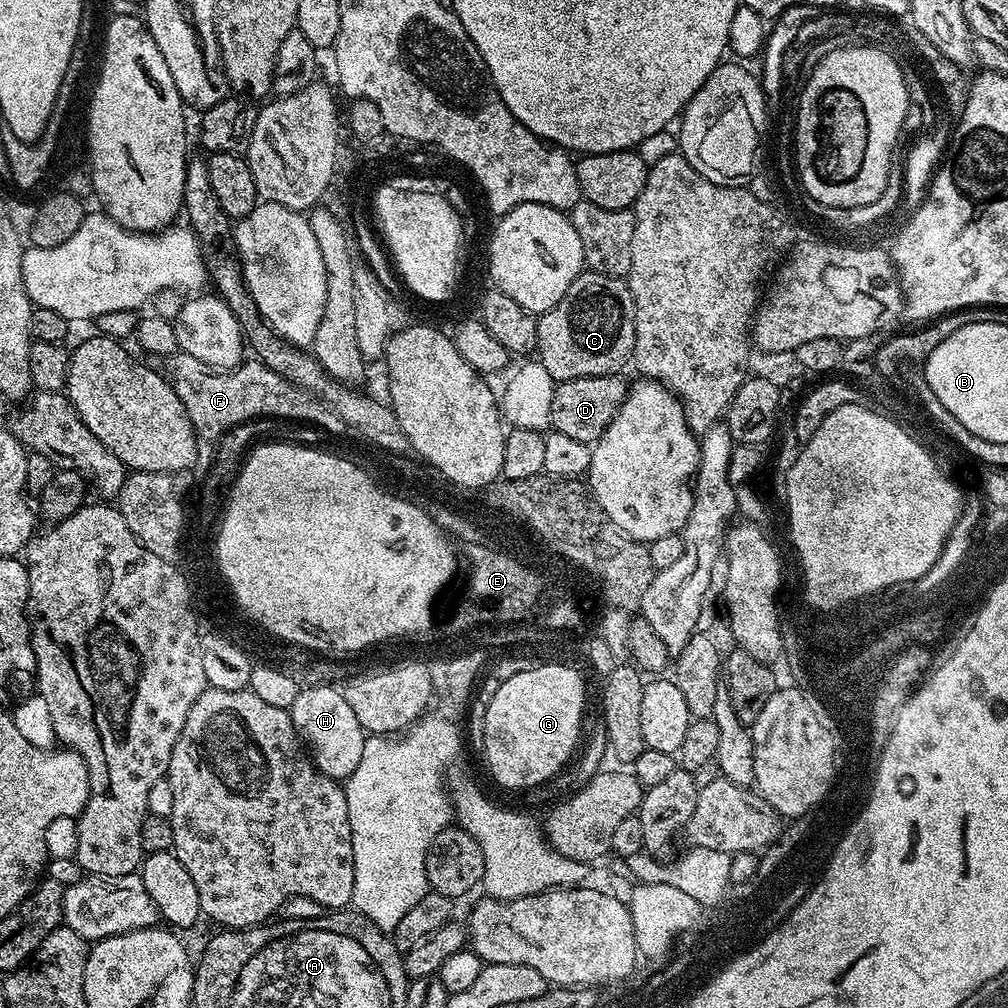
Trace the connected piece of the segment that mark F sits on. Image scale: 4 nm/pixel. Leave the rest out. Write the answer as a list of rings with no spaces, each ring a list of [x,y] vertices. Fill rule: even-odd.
[[[179,350],[163,357],[162,375],[184,403],[186,414],[201,441],[219,441],[227,435],[236,421],[261,413],[308,417],[310,420],[316,419],[321,424],[327,424],[329,428],[339,428],[339,421],[331,413],[324,411],[320,404],[309,400],[308,396],[296,391],[296,388],[285,384],[283,377],[274,370],[268,369],[261,362],[248,363],[241,363],[238,368],[217,370]]]

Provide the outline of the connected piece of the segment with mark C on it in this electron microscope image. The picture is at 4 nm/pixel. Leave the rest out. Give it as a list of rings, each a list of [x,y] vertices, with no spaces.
[[[591,270],[580,273],[578,278],[566,290],[562,302],[549,312],[539,313],[536,321],[536,351],[540,364],[546,366],[550,378],[557,382],[591,376],[614,376],[620,367],[631,361],[636,341],[636,307],[634,298],[628,289],[627,279],[618,276],[598,274]]]

